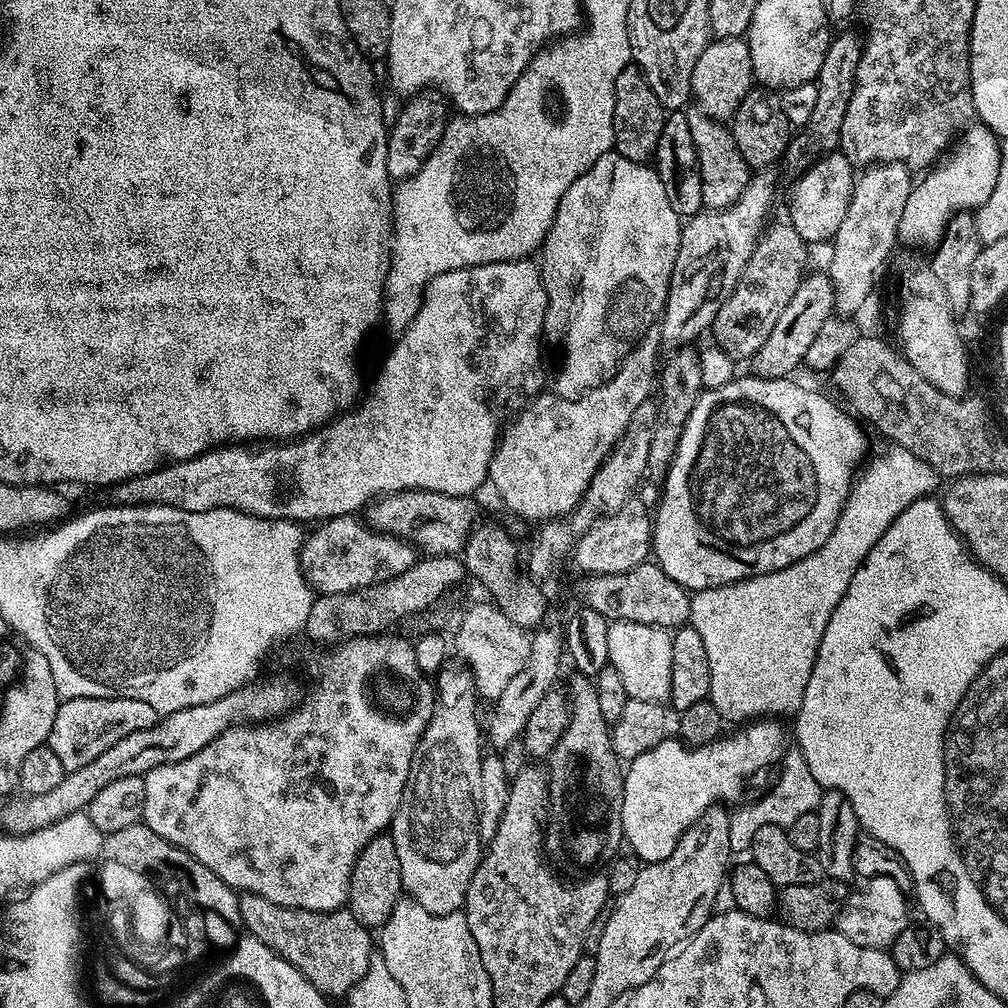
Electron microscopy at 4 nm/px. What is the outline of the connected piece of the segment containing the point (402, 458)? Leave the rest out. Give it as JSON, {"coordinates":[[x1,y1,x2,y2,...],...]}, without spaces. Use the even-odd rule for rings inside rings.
{"coordinates":[[528,258,494,262,493,264,479,264,473,268,459,268,458,270,450,270,446,274,438,274,428,283,428,289,424,291,422,306,410,322,410,326,395,337,396,345,389,350,388,357,385,358,384,365,380,368,372,393,365,400,363,397,355,410,349,410,325,424,323,428,318,428,315,432,293,439,291,442,272,442,267,446,252,446,249,447,252,448,249,452,244,449,247,448,244,446,217,446,210,452,203,452,200,456,195,456,192,460,165,463,163,466,154,469,153,472,135,476,115,485,111,489,112,496,116,499,113,501,120,506,165,504,171,508,186,510,187,512,209,512,215,508,233,508,251,516,261,516,263,520,291,520,293,522,316,520,315,522,327,522,336,516,351,516,359,513,360,507,361,511,365,506,371,504,377,496,388,496,391,492,405,492,408,488,434,490,451,496,472,496,488,480,488,467,492,461,492,456,496,452,498,437,502,432,500,419,507,412,513,411,512,413,515,413,545,391,546,356,542,351,542,341,544,340,544,315,547,305,548,299,544,289,544,280,540,276,540,269]]}

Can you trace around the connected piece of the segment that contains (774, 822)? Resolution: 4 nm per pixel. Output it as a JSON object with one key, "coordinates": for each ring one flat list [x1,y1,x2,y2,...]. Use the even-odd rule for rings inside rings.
{"coordinates":[[798,750,785,751,778,775,771,787,761,795,764,797,754,801,753,804,745,803,731,813,730,846,733,853,747,853,754,842,754,834,758,834,762,826,778,826,787,830,791,824,798,822,798,818,802,818,802,814,816,812,820,806,821,795,820,783,816,781,814,774,810,774,810,766,806,766,804,755]]}

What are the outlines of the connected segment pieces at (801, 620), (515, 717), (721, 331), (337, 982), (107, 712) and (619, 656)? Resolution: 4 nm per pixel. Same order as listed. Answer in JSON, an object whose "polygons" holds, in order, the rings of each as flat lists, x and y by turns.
{"polygons":[[[888,446,881,456,870,460,863,465,864,473,862,468,855,477,830,538,826,538,826,542,822,542,814,554,806,554,806,558,782,570,767,572,765,576,751,576,749,580,740,580,737,584,723,584,691,593,690,627,698,630,702,637,710,662,708,699,714,706,718,706,718,714,722,714,724,721,732,723,733,720,733,725,740,726,757,718,791,717,799,710,806,682,810,682,810,674,814,670,826,622,830,622,834,606,842,602,846,586,850,586,850,578,854,578,866,554,874,550,878,538,886,534,890,522,894,522,894,518,898,518,906,506,935,493,932,491,936,488,938,473,929,464,922,462,922,458,910,454,910,450]],[[537,627,531,633,530,658,526,658,526,666,522,666,522,670,518,670,518,674,510,678,506,690,502,690,502,694,498,694,498,698,491,705,492,717,488,720,488,728,486,724,486,740,487,743,488,740,492,743,493,749,502,750,510,746,510,742,521,739,526,721,530,719,532,711,538,707,538,702,542,702,544,695,557,687,556,679,560,676,560,656,562,660,566,649,561,629,548,627]],[[781,222,773,228,772,225,765,227,750,254,750,262,746,262,746,270,738,286,714,318,710,336,716,339,713,340,715,347,726,350,726,354,737,362,751,361,752,356,762,350,770,330,774,330,774,322,778,322,782,310,789,305,790,298,806,275,804,267,808,264,808,252,809,245,791,224]],[[253,892,240,896,240,924,247,935,255,940,266,942,270,950,277,952,290,966,294,966,305,978,329,998,347,997,349,990,354,987,366,974,370,962,374,959,374,936,367,926,358,922,354,914,347,910,334,912,311,912,290,906,278,906,278,902,270,902,270,898,262,898]],[[74,698,65,700,54,714,54,726,48,735,47,747,58,754,65,772,73,772,86,762,94,762,102,750,110,750,114,742,134,734,134,730,146,730,154,726,158,714,150,702,138,702,138,698]],[[614,620,608,625,608,640,610,645,608,663,611,668,618,670,618,675,626,686,626,694,630,700,658,702,659,704,670,701,672,632,669,629,642,622]]]}

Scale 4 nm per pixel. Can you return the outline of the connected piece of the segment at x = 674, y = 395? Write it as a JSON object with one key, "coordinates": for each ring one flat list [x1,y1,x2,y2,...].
{"coordinates":[[695,347,675,349,668,361,662,364,662,371,658,376,658,407,656,409,656,425,654,434,650,437,650,458,648,459,647,475,653,476,656,482,663,481,668,467,672,464,674,454,678,450,678,438,682,438,682,430,686,426,686,418,690,418,690,410,698,402,701,392,705,391,702,382,702,366,700,352]]}

